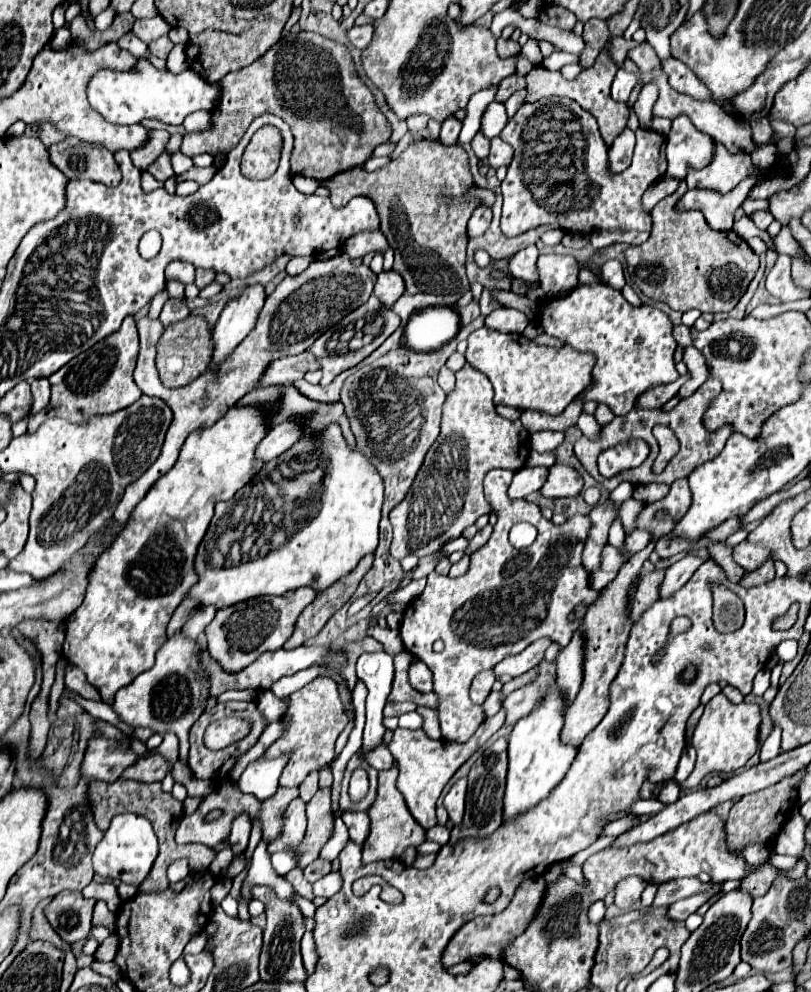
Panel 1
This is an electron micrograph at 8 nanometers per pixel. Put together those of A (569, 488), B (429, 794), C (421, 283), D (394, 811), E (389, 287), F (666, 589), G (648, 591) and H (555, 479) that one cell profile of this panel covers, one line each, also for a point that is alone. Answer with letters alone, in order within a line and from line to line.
A H
B
C
D
E
F
G

